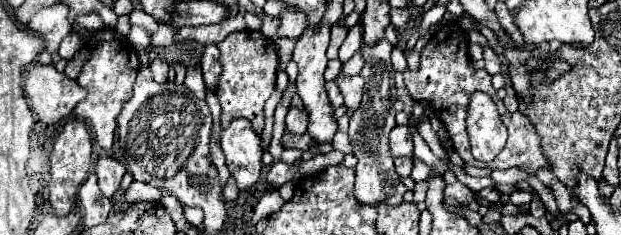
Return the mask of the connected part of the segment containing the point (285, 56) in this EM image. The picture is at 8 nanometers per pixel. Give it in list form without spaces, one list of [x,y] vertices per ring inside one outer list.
[[[277,38],[277,40],[275,40],[277,54],[279,60],[281,60],[278,72],[285,71],[285,64],[291,60],[291,54],[293,54],[293,48],[295,48],[295,42],[297,42],[297,40],[289,40],[289,38]]]

